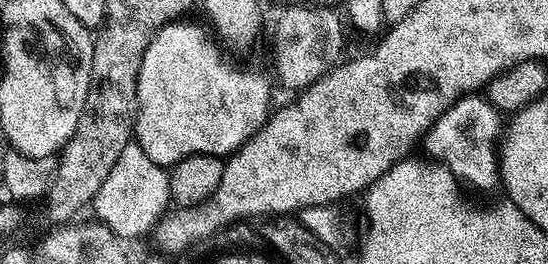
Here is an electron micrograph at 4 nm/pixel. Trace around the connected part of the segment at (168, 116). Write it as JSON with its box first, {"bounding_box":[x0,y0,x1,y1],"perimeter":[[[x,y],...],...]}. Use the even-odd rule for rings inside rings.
{"bounding_box":[134,23,272,167],"perimeter":[[[172,23],[166,25],[149,43],[145,59],[141,59],[139,82],[135,88],[134,140],[153,159],[155,165],[170,167],[194,153],[208,153],[226,158],[240,149],[267,122],[272,112],[271,89],[259,73],[242,73],[223,61],[220,48],[199,25]]]}

